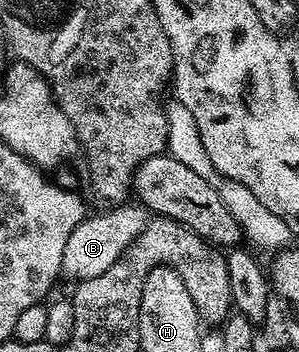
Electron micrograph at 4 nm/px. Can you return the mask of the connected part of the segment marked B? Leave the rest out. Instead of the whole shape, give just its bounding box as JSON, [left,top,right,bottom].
[61,205,147,281]

